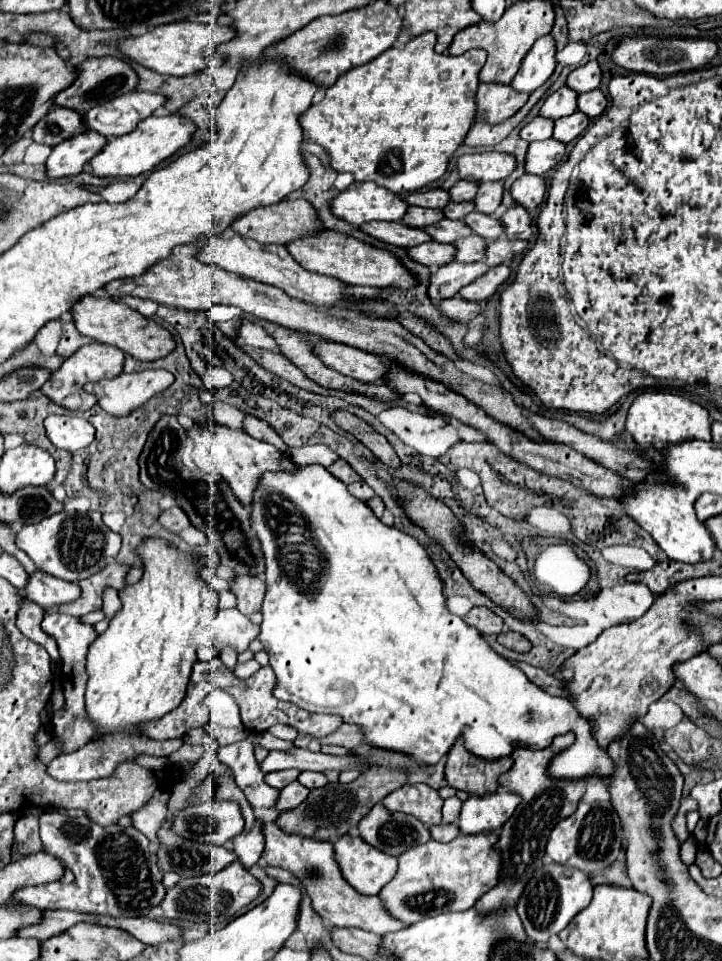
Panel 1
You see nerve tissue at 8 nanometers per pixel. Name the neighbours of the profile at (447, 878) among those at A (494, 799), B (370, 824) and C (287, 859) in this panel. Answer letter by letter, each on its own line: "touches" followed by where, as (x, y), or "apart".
A: touches (474, 833)
B: touches (414, 845)
C: touches (388, 912)

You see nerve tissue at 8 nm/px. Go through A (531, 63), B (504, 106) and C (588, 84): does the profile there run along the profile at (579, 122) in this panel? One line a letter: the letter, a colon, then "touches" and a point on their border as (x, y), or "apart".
A: apart
B: apart
C: apart

